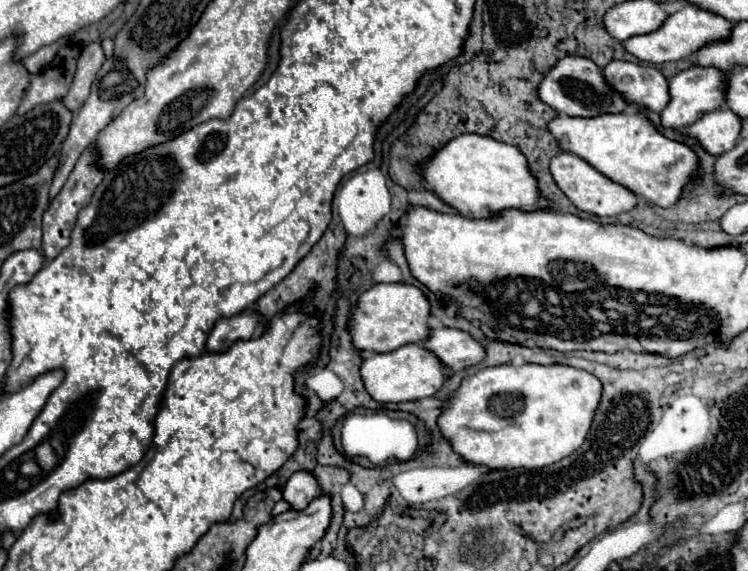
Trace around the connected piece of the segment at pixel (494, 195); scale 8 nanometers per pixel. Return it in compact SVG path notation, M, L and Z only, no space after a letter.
M455 136L455 140L449 140L443 148L431 154L431 160L423 164L421 174L431 192L467 218L487 218L507 208L549 208L549 202L539 194L537 180L529 172L527 160L519 148L497 142L489 136Z

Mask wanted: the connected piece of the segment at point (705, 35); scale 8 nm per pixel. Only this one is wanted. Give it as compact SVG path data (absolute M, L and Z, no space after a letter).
M687 4L681 10L669 14L657 30L649 32L649 34L631 36L623 42L623 46L629 54L633 54L635 58L639 58L643 62L663 64L663 62L673 62L673 60L687 58L693 52L697 52L703 44L707 44L711 40L723 40L723 36L727 36L727 32L731 32L731 22L723 20L721 16L715 16L711 12L703 12L701 8L695 8L695 6Z

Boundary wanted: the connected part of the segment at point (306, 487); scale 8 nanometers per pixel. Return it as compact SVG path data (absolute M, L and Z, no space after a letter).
M295 472L283 488L283 500L291 506L291 510L299 512L307 508L311 500L317 498L317 492L317 480L309 472Z

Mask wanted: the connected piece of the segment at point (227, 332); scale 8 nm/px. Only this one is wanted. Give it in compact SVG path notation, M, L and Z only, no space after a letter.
M241 312L233 318L221 318L207 338L207 352L225 352L235 340L249 340L259 324L257 312Z

